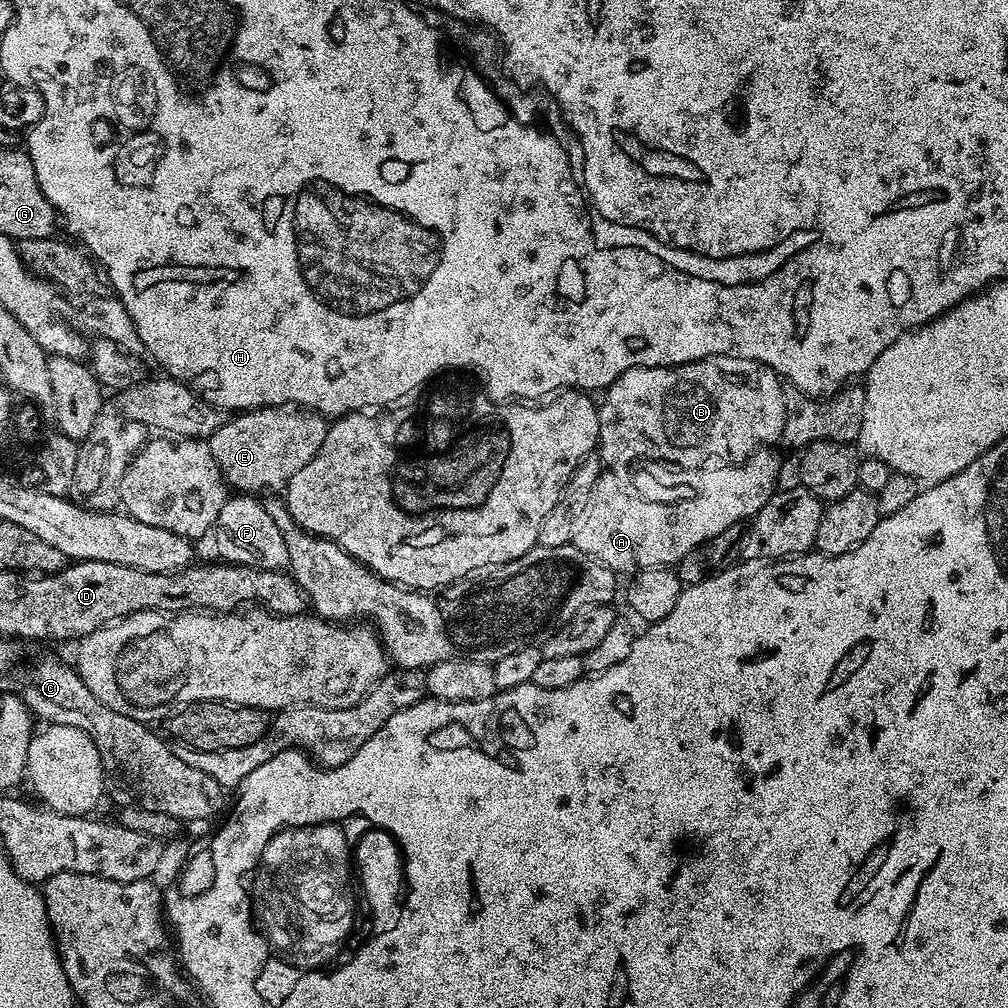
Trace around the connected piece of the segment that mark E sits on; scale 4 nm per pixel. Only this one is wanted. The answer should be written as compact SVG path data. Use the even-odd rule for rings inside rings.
M299 406L254 408L225 419L224 423L218 426L218 430L214 430L212 435L207 437L206 443L214 462L218 462L229 489L240 494L264 494L269 490L283 489L288 480L294 478L294 474L298 474L298 470L302 470L302 466L306 466L306 462L310 462L314 454L318 454L318 446L326 442L328 426L329 421L319 412Z

